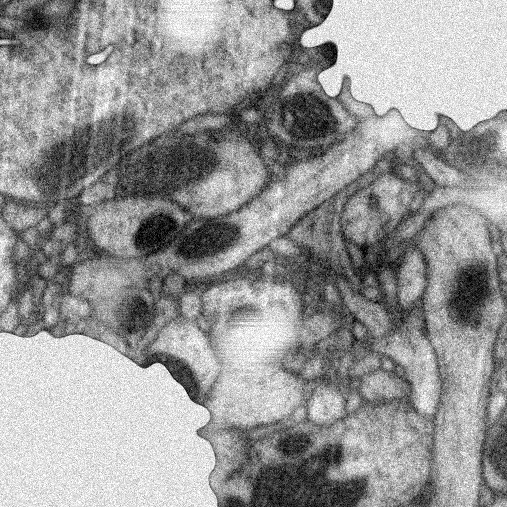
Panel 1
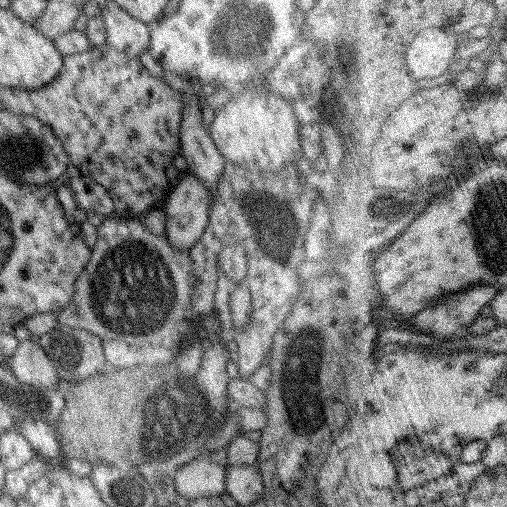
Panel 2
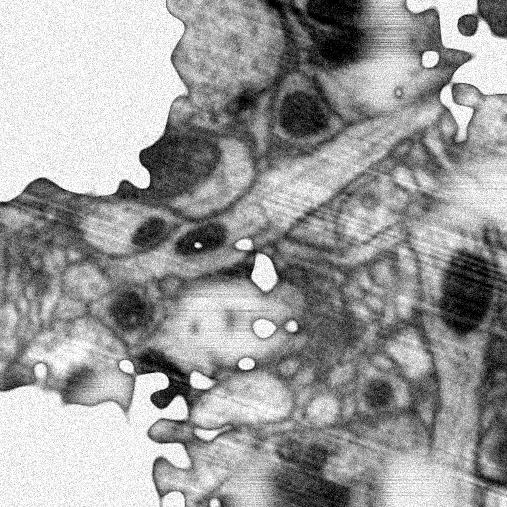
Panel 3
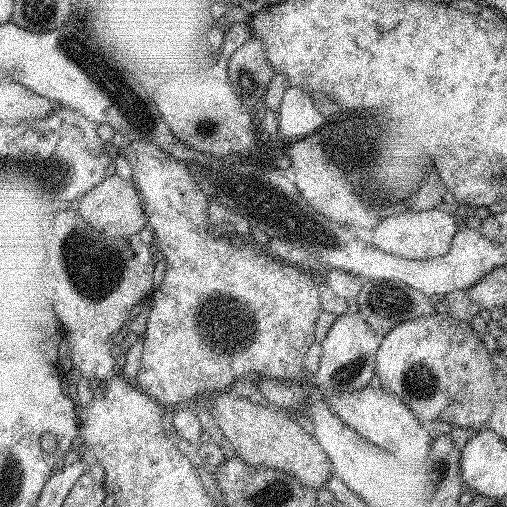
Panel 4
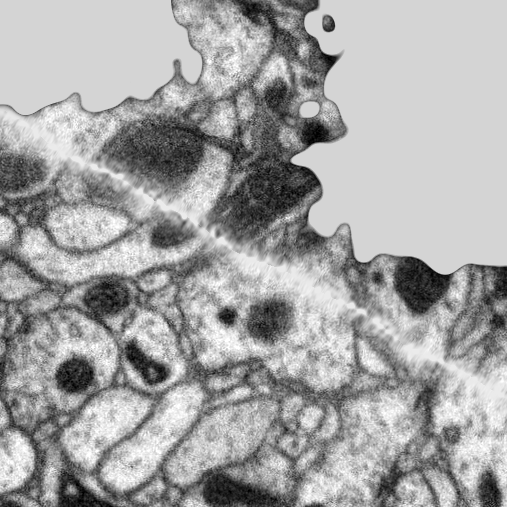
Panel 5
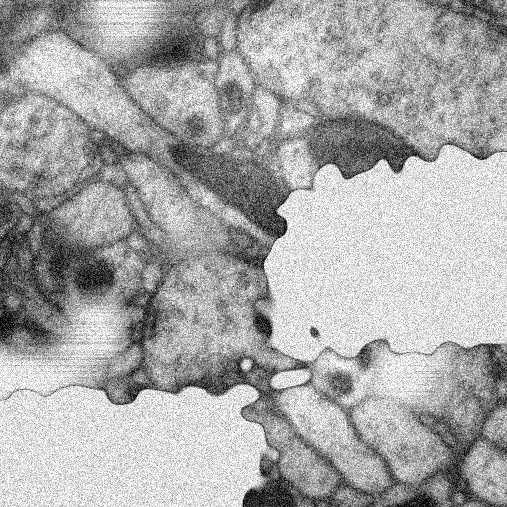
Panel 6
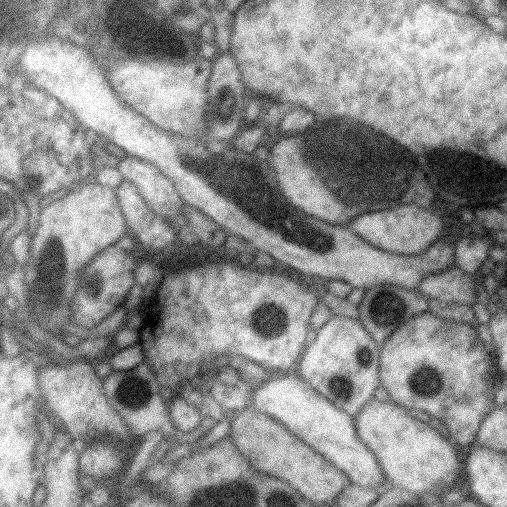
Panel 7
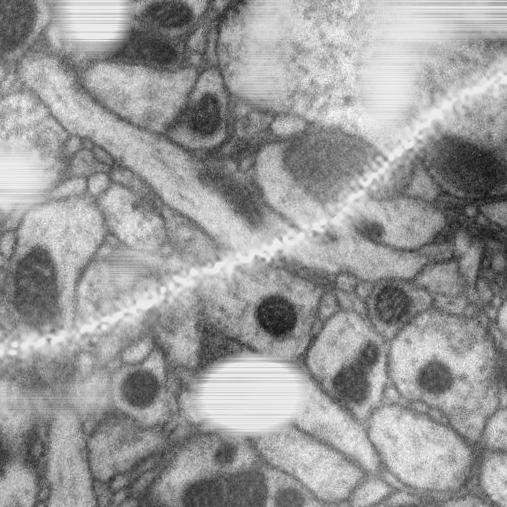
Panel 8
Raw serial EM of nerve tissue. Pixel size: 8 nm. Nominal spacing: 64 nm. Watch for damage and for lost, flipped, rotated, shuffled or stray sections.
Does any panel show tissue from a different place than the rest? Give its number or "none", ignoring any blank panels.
2

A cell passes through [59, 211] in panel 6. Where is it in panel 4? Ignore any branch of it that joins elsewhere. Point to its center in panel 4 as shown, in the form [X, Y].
[114, 208]

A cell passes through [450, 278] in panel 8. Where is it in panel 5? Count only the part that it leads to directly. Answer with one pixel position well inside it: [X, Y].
[13, 282]

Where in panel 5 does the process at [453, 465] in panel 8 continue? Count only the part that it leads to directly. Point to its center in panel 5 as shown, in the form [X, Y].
[115, 414]

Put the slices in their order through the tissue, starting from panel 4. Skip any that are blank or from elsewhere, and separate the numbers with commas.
4, 5, 6, 7, 8, 3, 1

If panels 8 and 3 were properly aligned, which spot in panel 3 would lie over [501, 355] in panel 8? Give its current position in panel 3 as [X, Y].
[14, 360]

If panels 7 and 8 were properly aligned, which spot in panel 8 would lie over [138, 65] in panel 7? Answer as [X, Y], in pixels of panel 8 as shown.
[129, 70]

